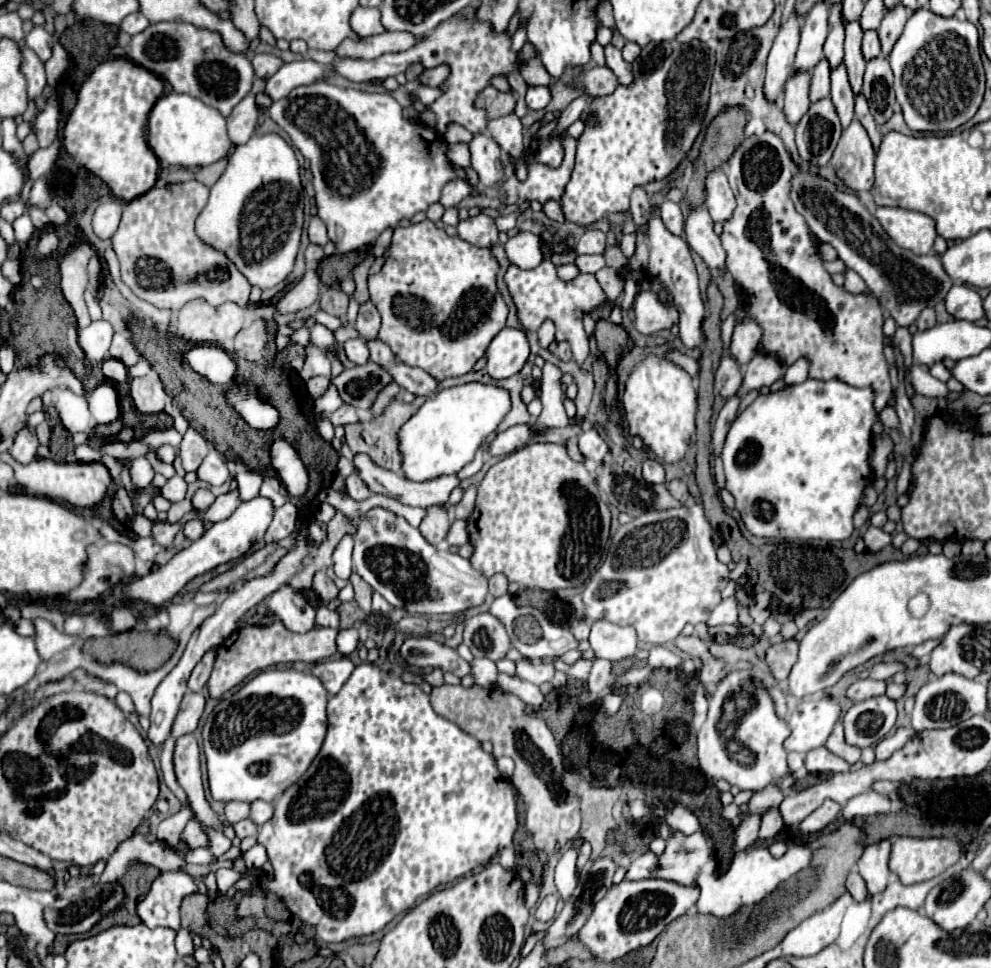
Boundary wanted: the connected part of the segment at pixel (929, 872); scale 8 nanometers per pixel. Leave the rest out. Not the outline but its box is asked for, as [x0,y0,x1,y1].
[890,837,960,885]

